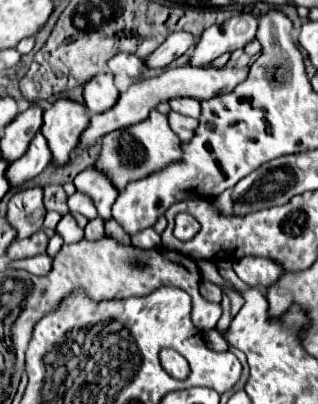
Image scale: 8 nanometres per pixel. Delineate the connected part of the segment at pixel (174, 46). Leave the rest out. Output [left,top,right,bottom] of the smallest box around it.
[146,31,196,69]

